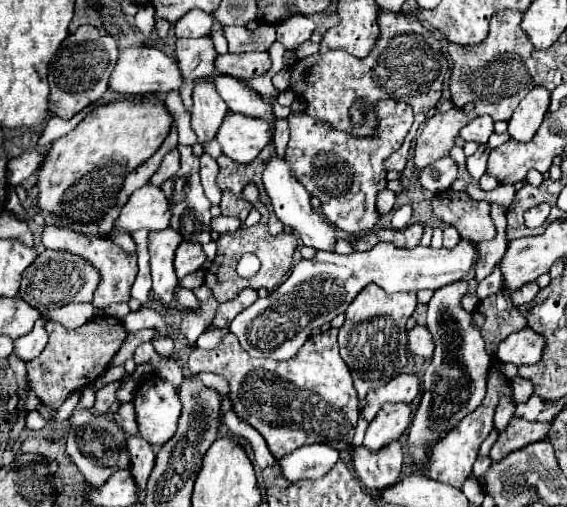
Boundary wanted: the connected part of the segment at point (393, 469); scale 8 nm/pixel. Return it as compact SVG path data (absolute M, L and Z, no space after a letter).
M394 441L388 447L370 453L364 447L352 451L352 465L360 483L372 491L384 489L400 479L404 453L400 443Z

